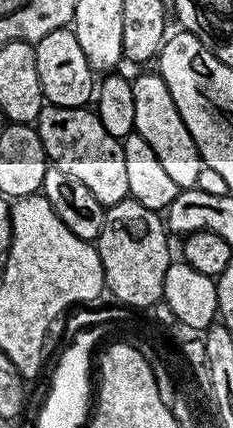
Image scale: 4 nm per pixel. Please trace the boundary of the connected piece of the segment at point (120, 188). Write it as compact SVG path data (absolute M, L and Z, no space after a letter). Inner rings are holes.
M47 103L33 124L47 152L48 162L85 183L104 207L127 198L129 178L125 171L123 142L101 127L98 113L87 107L74 109Z

